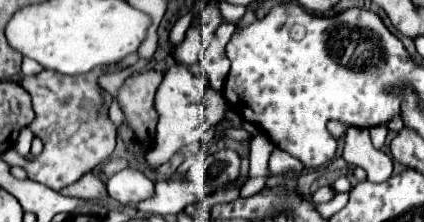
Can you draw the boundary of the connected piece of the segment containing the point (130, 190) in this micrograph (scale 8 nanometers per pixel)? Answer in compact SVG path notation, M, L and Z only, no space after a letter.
M125 168L125 170L117 172L115 176L107 178L105 186L107 186L109 196L115 198L117 202L121 202L123 206L137 204L137 202L153 196L153 188L155 188L153 180L137 168Z

